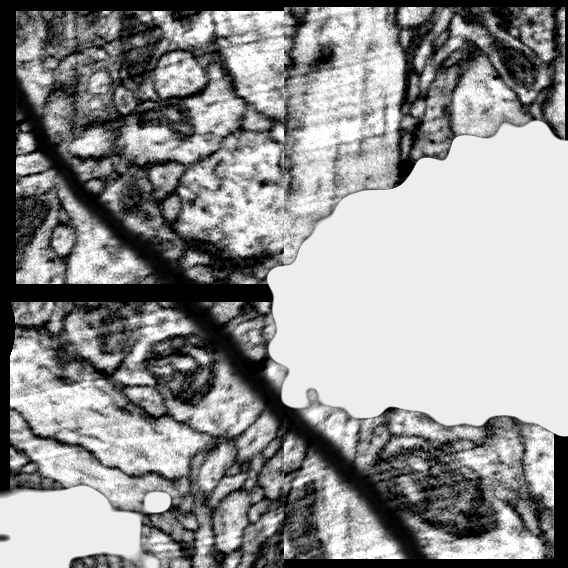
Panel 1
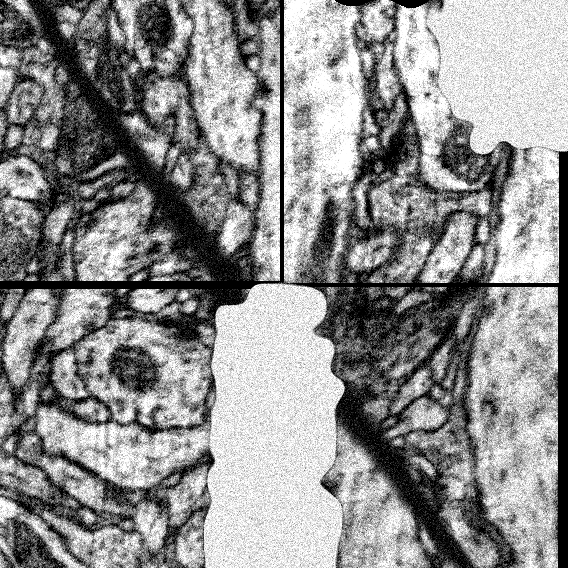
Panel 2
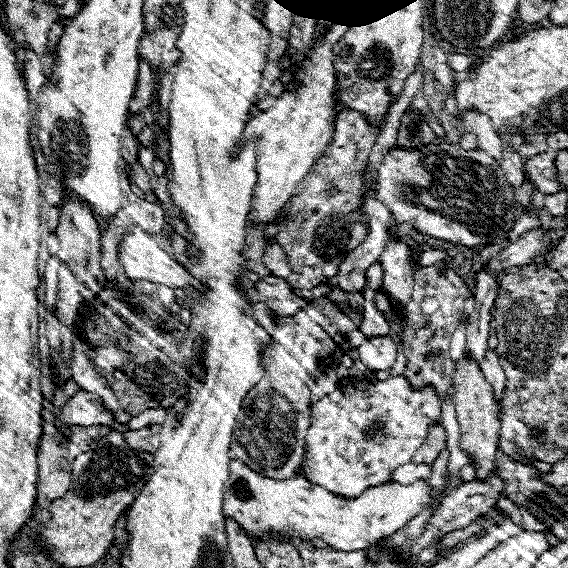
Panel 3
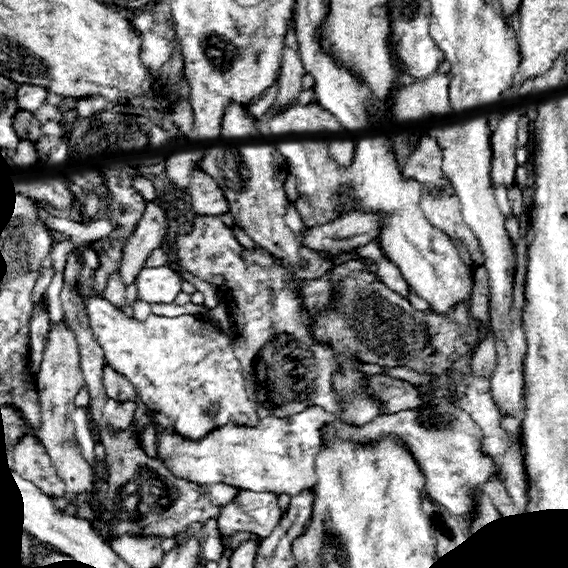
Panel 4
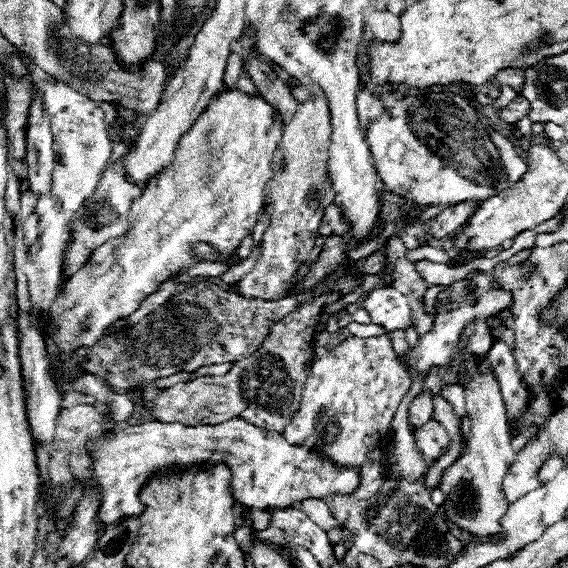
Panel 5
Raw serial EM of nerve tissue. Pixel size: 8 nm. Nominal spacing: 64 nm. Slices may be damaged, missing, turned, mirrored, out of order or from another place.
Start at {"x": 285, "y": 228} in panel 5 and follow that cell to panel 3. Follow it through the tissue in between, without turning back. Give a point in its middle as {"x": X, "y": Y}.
{"x": 319, "y": 231}

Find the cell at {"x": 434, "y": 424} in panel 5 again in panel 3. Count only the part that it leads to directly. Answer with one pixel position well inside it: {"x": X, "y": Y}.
{"x": 409, "y": 474}

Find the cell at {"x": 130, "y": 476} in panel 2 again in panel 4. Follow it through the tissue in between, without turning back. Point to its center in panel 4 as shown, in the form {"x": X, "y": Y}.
{"x": 278, "y": 456}

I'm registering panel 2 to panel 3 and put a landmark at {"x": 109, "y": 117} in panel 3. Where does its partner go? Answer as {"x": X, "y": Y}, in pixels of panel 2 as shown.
{"x": 423, "y": 111}

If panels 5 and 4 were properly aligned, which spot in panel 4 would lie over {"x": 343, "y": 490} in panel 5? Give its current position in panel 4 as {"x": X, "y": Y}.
{"x": 199, "y": 472}

